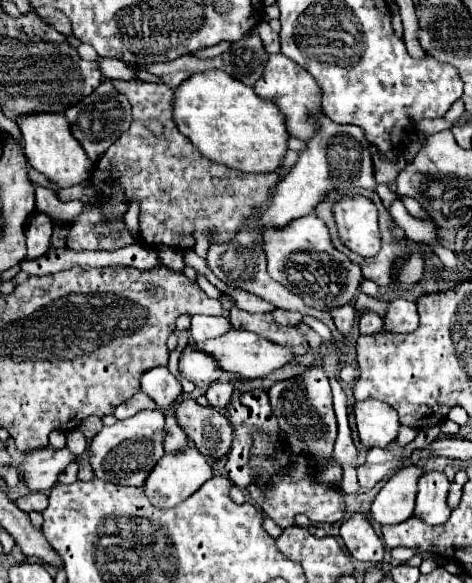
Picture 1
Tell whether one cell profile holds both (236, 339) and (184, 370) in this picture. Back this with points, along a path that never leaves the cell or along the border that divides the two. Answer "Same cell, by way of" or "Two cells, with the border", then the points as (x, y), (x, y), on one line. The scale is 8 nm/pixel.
Two cells, with the border (191, 344), (216, 359), (219, 368), (223, 371)

